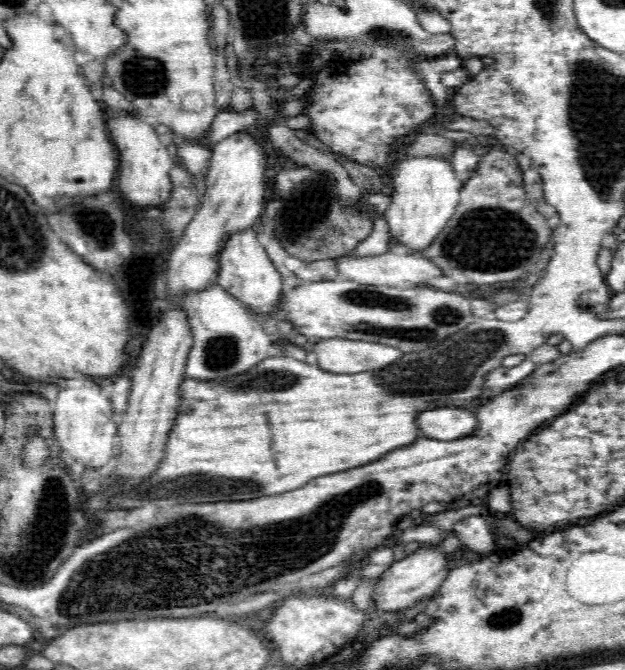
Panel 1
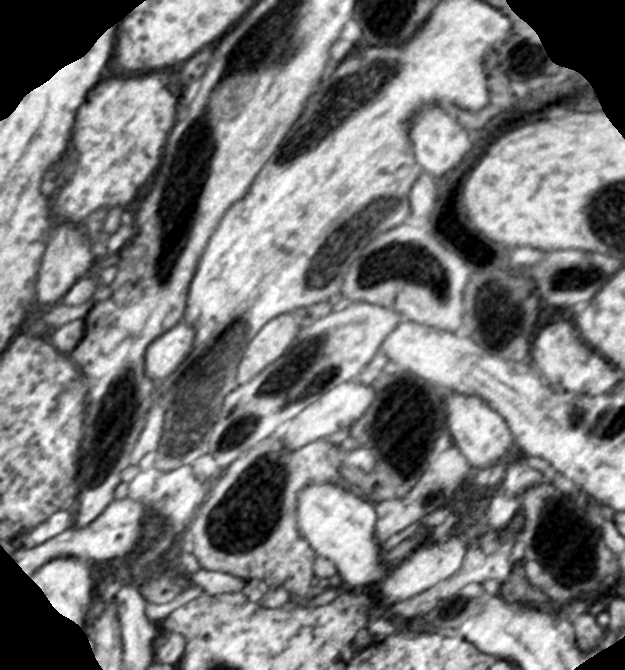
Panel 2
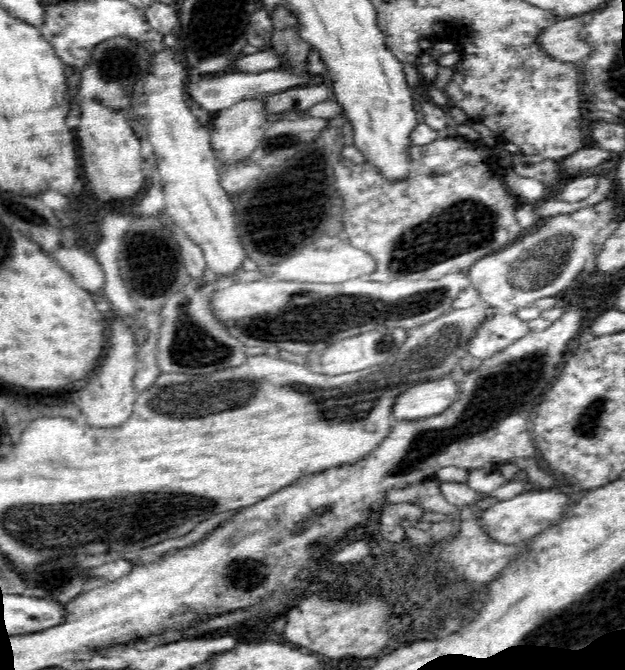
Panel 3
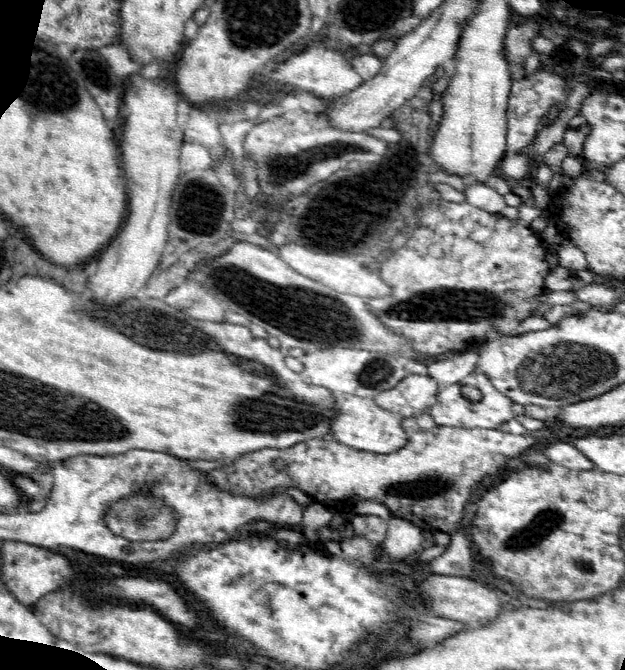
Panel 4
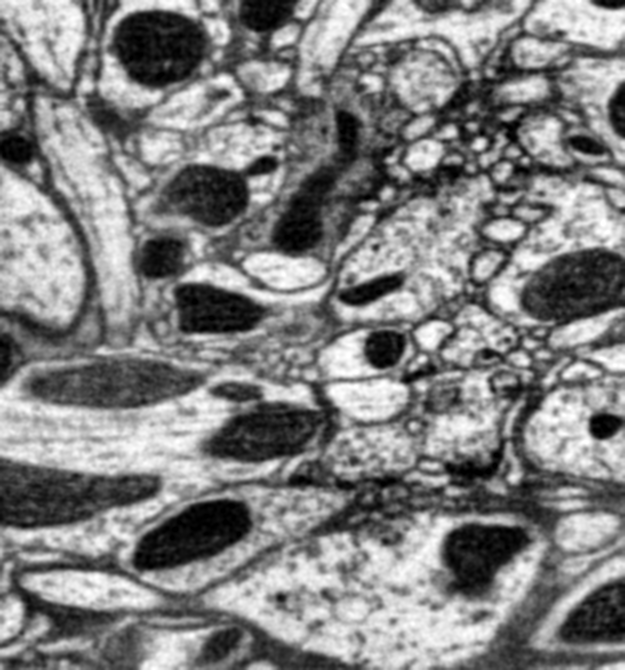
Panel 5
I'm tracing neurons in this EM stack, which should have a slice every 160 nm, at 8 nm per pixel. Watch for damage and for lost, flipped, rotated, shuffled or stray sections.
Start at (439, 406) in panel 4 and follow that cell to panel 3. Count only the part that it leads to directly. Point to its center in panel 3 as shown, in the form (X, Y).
(498, 332)

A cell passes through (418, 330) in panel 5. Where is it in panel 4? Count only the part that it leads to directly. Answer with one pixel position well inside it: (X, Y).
(446, 373)

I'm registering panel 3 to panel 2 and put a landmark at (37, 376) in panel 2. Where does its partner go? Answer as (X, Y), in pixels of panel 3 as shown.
(564, 455)

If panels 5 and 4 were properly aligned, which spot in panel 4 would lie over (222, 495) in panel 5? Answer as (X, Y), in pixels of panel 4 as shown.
(175, 456)

